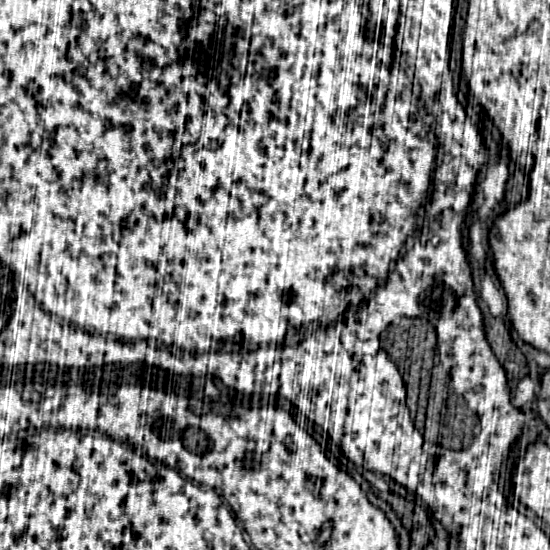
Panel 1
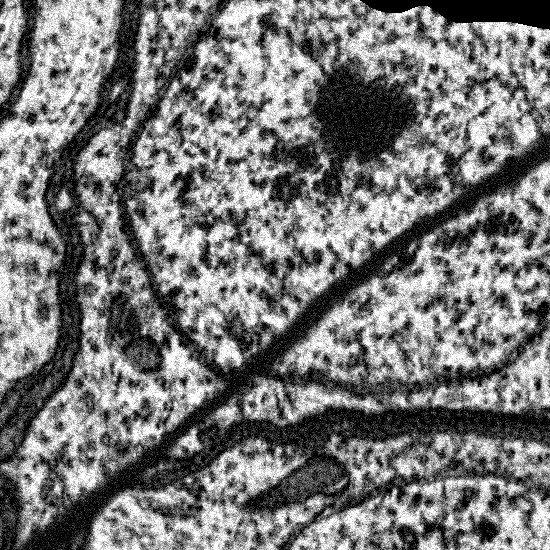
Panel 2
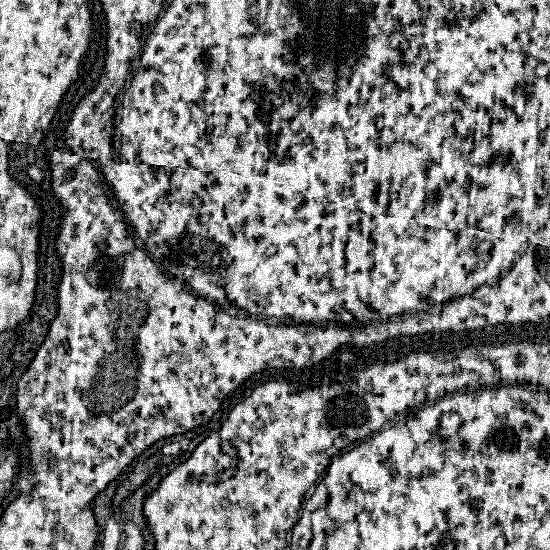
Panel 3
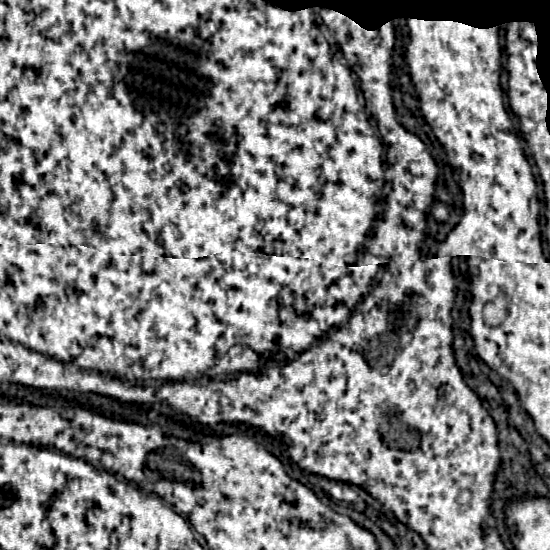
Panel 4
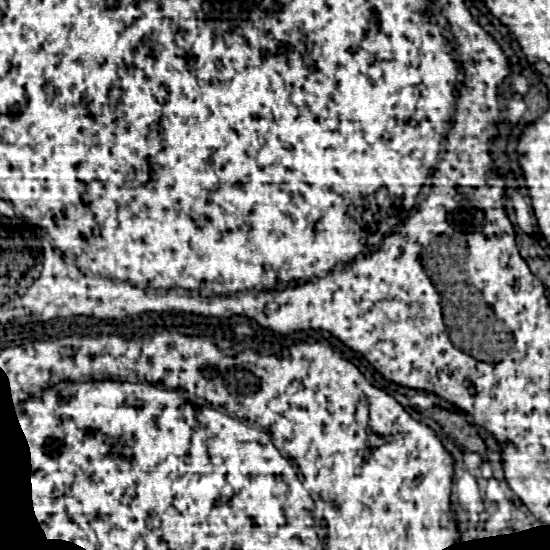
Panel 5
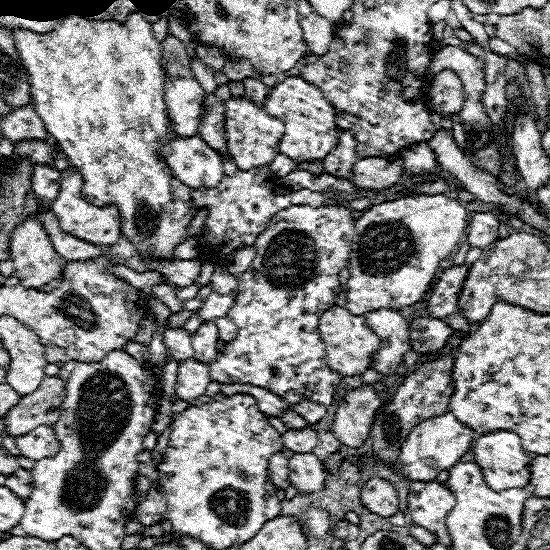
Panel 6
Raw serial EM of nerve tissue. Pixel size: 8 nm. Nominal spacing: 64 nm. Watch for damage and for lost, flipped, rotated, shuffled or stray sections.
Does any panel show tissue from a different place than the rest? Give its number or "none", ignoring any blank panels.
6

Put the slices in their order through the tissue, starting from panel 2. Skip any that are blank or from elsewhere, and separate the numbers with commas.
2, 4, 3, 5, 1

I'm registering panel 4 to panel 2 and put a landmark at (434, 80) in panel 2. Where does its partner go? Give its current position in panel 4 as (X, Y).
(105, 31)

